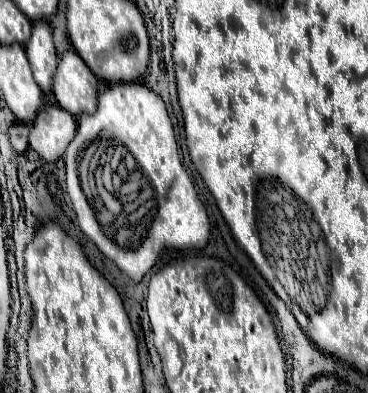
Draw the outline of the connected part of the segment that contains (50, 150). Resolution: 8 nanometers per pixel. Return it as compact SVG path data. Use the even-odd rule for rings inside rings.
M44 107L34 119L30 147L48 163L60 159L76 135L76 119L62 107Z

